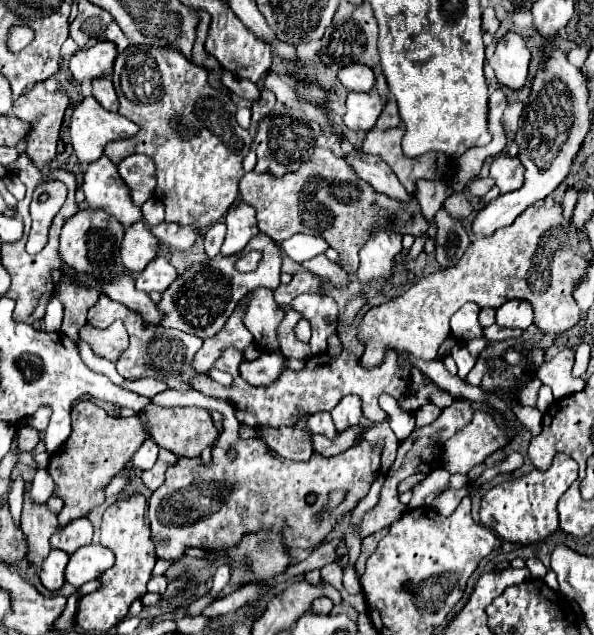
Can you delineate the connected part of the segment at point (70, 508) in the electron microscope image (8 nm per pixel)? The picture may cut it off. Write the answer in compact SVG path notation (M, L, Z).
M93 402L75 404L71 410L71 422L73 432L63 444L63 452L57 450L49 462L49 472L55 480L53 496L65 502L59 514L59 526L89 514L97 504L101 504L105 500L105 488L109 482L125 470L133 454L143 446L145 438L149 438L147 424L139 414L131 418L111 418Z

